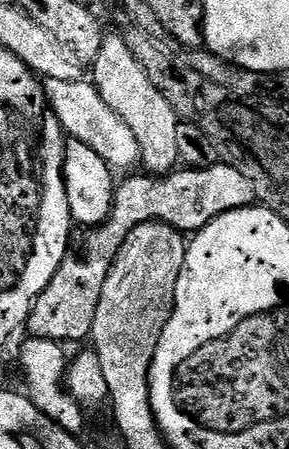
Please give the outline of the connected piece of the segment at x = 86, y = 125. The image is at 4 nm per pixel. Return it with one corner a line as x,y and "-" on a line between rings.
81,78
74,82
58,82
57,80
44,80
44,93
48,95
48,106
58,118
61,128
71,139
82,142
108,163
109,168
132,168
140,164
140,147
134,138
134,132
110,106
101,98
100,91
95,83

